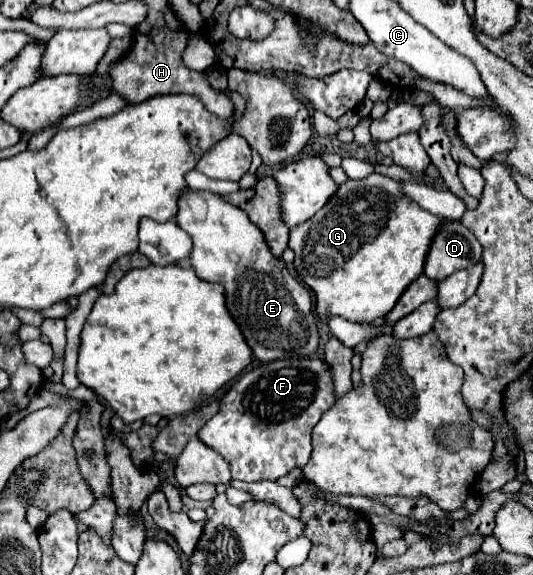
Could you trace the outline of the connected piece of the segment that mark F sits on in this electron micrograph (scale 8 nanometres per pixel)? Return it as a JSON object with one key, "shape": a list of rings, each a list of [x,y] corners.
{"shape":[[[280,359],[272,361],[260,367],[254,367],[252,371],[244,373],[220,399],[218,413],[198,431],[198,439],[212,447],[216,453],[220,453],[232,473],[232,481],[276,481],[282,475],[288,475],[294,467],[304,467],[312,453],[312,429],[336,401],[334,395],[334,381],[330,371],[326,369],[322,359]]]}

